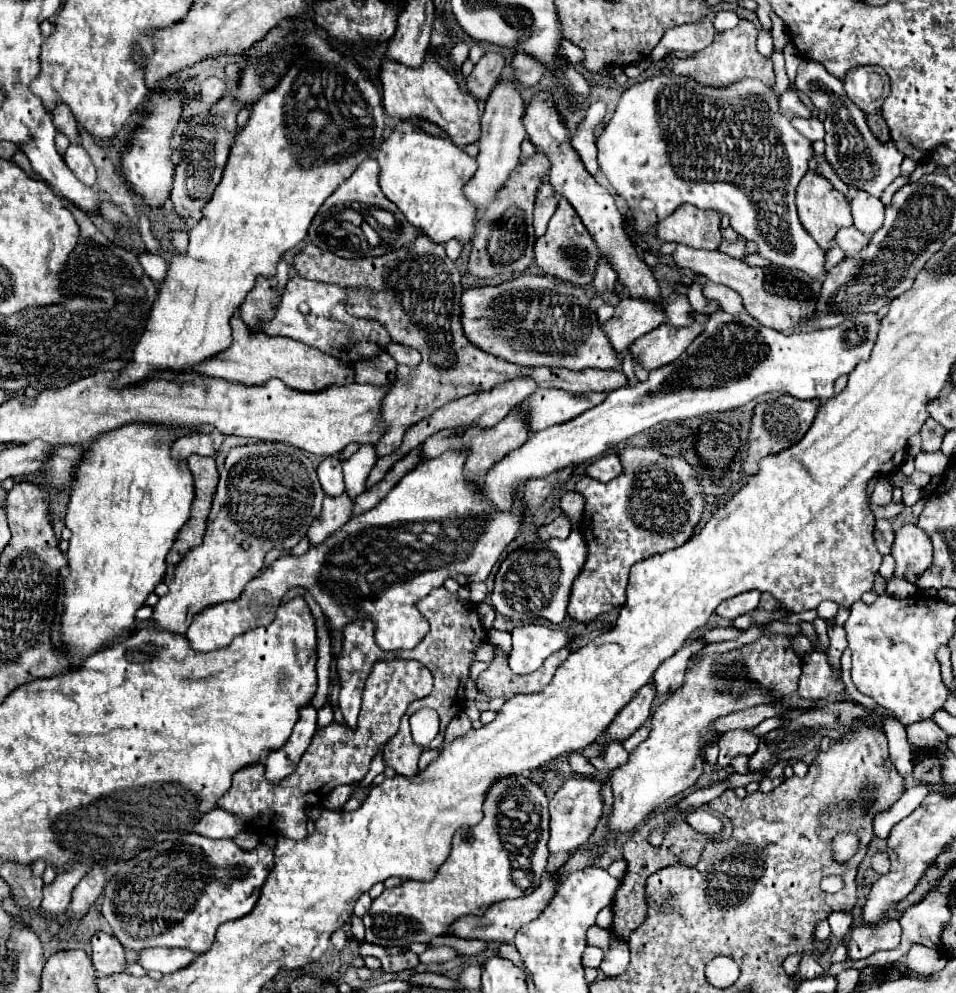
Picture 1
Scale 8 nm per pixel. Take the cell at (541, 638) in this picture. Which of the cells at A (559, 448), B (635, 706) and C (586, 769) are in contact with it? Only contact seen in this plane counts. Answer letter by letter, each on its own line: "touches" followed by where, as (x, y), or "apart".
A: apart
B: apart
C: apart

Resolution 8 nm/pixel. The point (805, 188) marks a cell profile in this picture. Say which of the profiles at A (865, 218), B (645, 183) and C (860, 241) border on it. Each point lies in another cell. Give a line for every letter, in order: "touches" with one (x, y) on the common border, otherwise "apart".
A: touches (851, 213)
B: touches (800, 220)
C: touches (839, 229)

